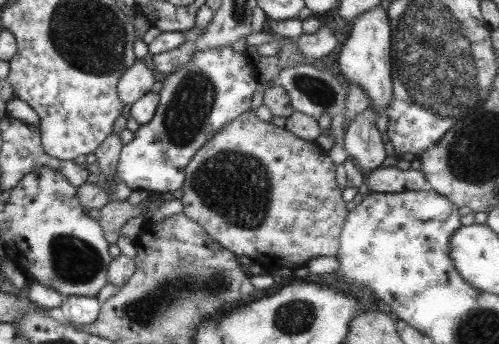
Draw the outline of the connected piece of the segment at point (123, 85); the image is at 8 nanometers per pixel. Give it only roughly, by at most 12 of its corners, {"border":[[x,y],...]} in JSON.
{"border":[[137,61],[116,83],[128,108],[149,93],[158,76]]}

